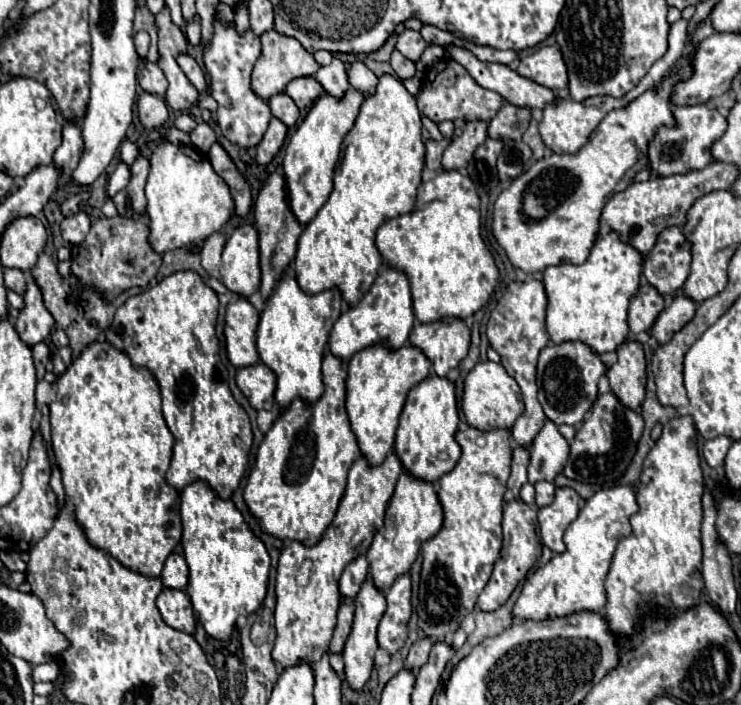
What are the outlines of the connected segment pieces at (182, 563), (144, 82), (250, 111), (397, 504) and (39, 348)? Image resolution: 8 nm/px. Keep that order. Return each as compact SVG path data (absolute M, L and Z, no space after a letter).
M172 552L172 554L166 558L160 580L162 580L164 588L176 588L176 590L184 590L184 588L186 588L188 570L186 570L186 560L182 558L182 554Z
M146 62L140 68L138 82L140 82L142 90L146 90L150 94L156 94L156 96L164 96L166 88L168 88L168 80L166 80L164 72L158 68L158 64L152 64L152 62Z
M218 18L214 22L212 44L204 48L204 68L210 78L210 94L218 102L218 126L230 142L242 148L258 146L272 118L268 104L250 88L250 74L260 56L260 48L260 38L252 30L248 30L246 36L238 36L234 26L226 26Z
M404 472L386 506L384 526L374 534L370 550L366 552L370 564L370 578L380 592L386 592L398 576L410 572L422 542L426 542L440 530L442 516L442 506L438 502L434 486Z
M40 342L40 344L36 344L36 346L32 348L32 358L34 358L34 366L36 366L36 376L38 376L38 380L44 380L48 356L50 356L50 352L48 352L48 346L46 346L44 342Z

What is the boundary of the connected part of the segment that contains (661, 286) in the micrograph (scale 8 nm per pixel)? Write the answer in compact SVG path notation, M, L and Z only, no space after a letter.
M678 226L658 234L656 246L644 256L644 276L662 294L676 294L690 272L690 244Z

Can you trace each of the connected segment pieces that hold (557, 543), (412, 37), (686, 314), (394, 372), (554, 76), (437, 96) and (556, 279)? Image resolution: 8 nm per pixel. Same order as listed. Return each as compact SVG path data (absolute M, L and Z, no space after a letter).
M556 488L556 498L552 504L538 510L538 524L542 544L546 544L552 552L560 554L566 550L564 546L564 530L578 516L580 496L574 488Z
M404 30L400 36L398 36L398 44L396 44L396 50L406 56L408 60L412 62L418 62L422 52L426 50L426 42L422 40L420 32L414 32L414 30Z
M678 294L654 320L654 326L650 328L650 336L656 338L658 344L666 344L684 324L688 324L694 318L694 312L696 312L696 304L690 298Z
M382 344L370 346L354 354L348 364L346 378L346 412L350 416L352 432L356 434L362 456L370 466L378 466L392 452L398 418L404 408L410 388L430 376L430 360L414 346L406 344L400 350L388 350Z
M546 46L524 56L516 72L550 90L562 90L568 86L568 72L558 46Z
M440 60L434 68L428 70L426 84L422 86L416 102L418 102L420 114L430 118L434 124L440 124L444 120L456 120L456 118L466 120L466 122L474 122L474 120L486 120L488 122L494 118L494 114L502 106L502 98L496 92L482 88L466 72L466 68L454 60Z
M616 232L600 236L584 264L562 264L544 270L548 296L546 328L554 344L580 340L594 354L614 352L628 336L628 306L640 286L642 254L618 240Z

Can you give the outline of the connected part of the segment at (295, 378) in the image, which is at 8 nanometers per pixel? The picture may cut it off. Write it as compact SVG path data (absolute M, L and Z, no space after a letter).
M286 276L280 280L280 284L276 286L274 294L268 298L266 308L260 316L260 324L258 324L258 354L262 358L262 362L276 374L276 404L282 410L286 410L286 406L290 406L290 402L294 398L302 398L302 402L316 402L322 396L324 384L322 384L322 354L326 350L328 344L328 334L334 326L334 322L338 320L338 314L342 312L342 296L338 288L332 290L324 290L320 294L314 296L306 296L300 288L294 276Z

